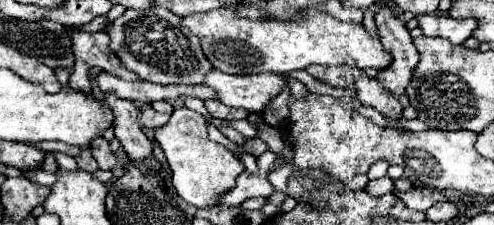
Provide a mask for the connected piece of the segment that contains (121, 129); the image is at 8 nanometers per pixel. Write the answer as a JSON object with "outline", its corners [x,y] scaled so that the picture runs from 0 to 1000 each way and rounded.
{"outline":[[[231,409],[211,418],[211,444],[231,489],[231,604],[243,622],[259,702],[287,729],[291,702],[308,693],[308,631],[283,569],[279,471],[267,444],[239,436]]]}

